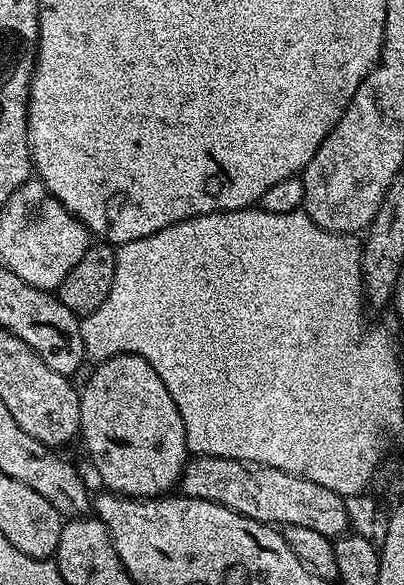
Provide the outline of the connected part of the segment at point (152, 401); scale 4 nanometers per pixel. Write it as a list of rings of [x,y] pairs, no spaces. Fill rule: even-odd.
[[[120,354],[108,358],[106,362],[92,367],[93,375],[80,387],[81,417],[80,441],[85,441],[85,450],[101,477],[106,491],[120,494],[126,498],[159,498],[170,493],[169,490],[181,481],[181,474],[190,457],[187,436],[183,428],[183,416],[167,392],[167,384],[159,380],[159,372],[143,360],[143,356]]]

